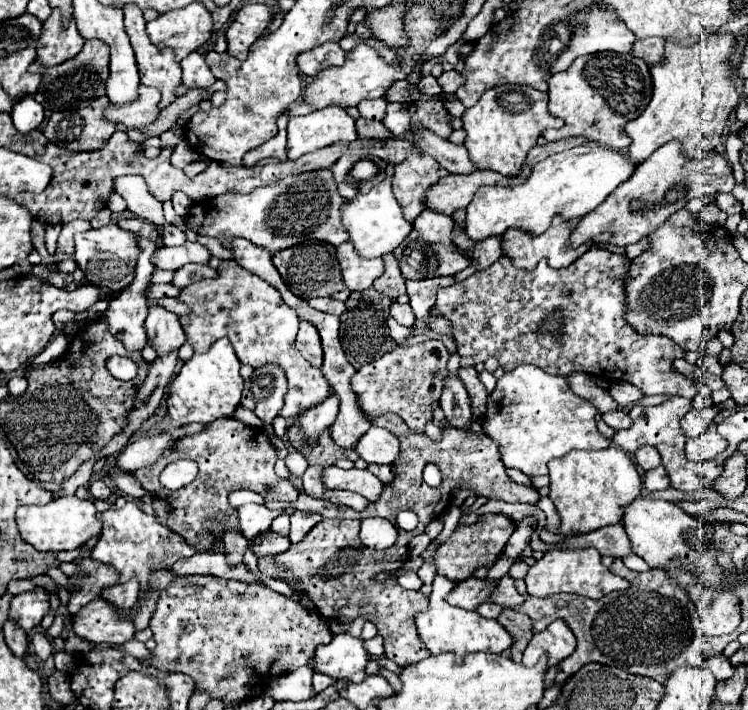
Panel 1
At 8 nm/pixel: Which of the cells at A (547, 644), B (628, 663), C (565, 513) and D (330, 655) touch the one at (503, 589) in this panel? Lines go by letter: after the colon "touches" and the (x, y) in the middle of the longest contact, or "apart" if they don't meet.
A: apart
B: touches (519, 593)
C: apart
D: apart

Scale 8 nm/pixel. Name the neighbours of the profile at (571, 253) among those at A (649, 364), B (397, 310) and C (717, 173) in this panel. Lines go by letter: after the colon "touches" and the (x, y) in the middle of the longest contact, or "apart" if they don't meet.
A: touches (546, 261)
B: apart
C: touches (579, 243)

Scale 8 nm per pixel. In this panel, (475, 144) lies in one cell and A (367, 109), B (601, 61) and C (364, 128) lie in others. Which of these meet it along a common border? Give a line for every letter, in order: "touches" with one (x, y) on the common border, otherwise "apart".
A: apart
B: touches (554, 115)
C: apart

